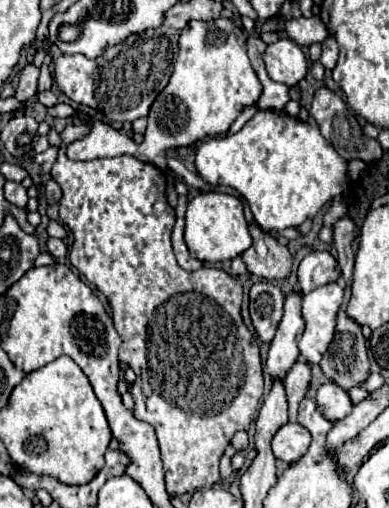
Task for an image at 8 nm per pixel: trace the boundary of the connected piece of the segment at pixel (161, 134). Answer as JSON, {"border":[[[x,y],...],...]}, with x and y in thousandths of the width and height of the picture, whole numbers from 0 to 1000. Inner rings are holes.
{"border":[[[553,37],[553,41],[486,41],[481,53],[465,61],[460,73],[460,112],[450,124],[450,140],[429,163],[429,171],[409,183],[409,191],[393,199],[383,219],[383,246],[373,262],[373,278],[362,283],[334,283],[334,272],[316,260],[270,246],[270,242],[234,242],[229,270],[193,278],[172,289],[172,305],[183,313],[249,313],[249,309],[301,309],[301,305],[342,305],[373,321],[388,321],[409,333],[419,333],[419,297],[440,289],[481,289],[501,278],[517,278],[522,270],[553,270],[589,258],[594,242],[609,234],[609,226],[635,211],[661,203],[671,187],[671,163],[635,116],[635,69],[625,57],[614,57],[594,37]]]}

